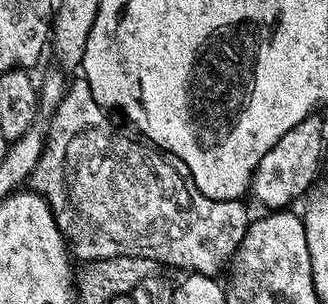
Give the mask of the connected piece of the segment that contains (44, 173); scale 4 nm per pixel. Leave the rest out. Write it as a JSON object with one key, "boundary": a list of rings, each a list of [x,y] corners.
{"boundary":[[[76,76],[73,82],[71,79],[64,98],[51,111],[52,123],[46,126],[43,154],[28,181],[29,187],[48,201],[71,253],[84,262],[130,256],[148,258],[154,264],[178,266],[182,272],[219,275],[219,270],[223,271],[231,263],[232,255],[248,231],[250,213],[243,206],[245,203],[234,198],[214,200],[206,196],[194,184],[186,164],[172,150],[140,136],[131,138],[123,134],[116,130],[108,114],[94,100],[90,84],[83,76]]]}

